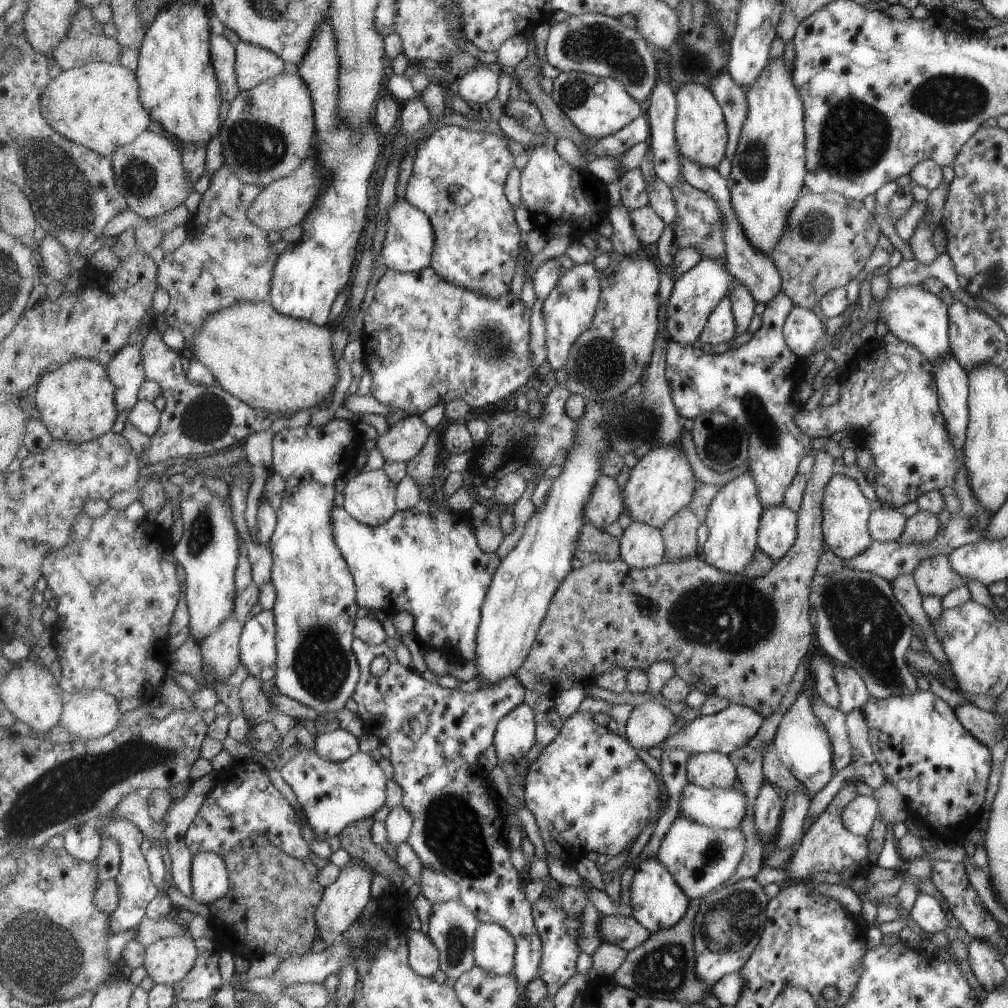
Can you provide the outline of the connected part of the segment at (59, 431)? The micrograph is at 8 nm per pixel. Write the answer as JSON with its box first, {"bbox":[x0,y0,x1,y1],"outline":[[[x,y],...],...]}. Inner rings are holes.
{"bbox":[36,358,118,444],"outline":[[[75,358],[59,365],[54,372],[45,372],[37,384],[36,407],[54,439],[63,438],[67,442],[83,444],[112,432],[118,415],[115,402],[117,388],[107,365],[98,359]]]}

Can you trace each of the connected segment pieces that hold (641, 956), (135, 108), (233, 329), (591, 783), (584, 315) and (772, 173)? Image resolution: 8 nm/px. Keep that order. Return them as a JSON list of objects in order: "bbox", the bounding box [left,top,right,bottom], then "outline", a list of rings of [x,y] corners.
[{"bbox":[612,898,713,1005],"outline":[[[703,898],[691,900],[690,910],[676,926],[653,933],[651,938],[629,951],[623,966],[612,975],[617,984],[635,990],[653,1000],[678,1001],[683,1005],[704,1001],[713,992],[713,986],[697,976],[697,954],[694,942],[695,918]]]},{"bbox":[42,61,153,157],"outline":[[[98,61],[62,71],[42,96],[42,114],[63,136],[85,146],[105,157],[113,157],[115,152],[127,144],[132,144],[153,122],[151,112],[141,102],[141,84],[137,71],[120,63]]]},{"bbox":[192,301,339,415],"outline":[[[267,301],[235,302],[234,306],[205,318],[203,326],[199,326],[192,354],[217,376],[220,387],[249,406],[281,415],[297,413],[321,406],[325,397],[335,392],[339,366],[333,356],[332,330],[330,326],[317,326],[307,320],[286,316]]]},{"bbox":[523,712,670,866],"outline":[[[577,712],[574,716],[567,719],[559,736],[543,749],[538,758],[532,762],[525,778],[526,784],[523,800],[538,824],[546,852],[549,857],[556,856],[567,866],[574,866],[580,858],[586,857],[589,852],[598,853],[602,859],[603,857],[612,858],[617,856],[617,854],[621,854],[625,848],[632,846],[633,842],[637,840],[638,836],[641,836],[641,832],[643,832],[649,824],[658,823],[670,799],[669,793],[667,798],[663,798],[663,792],[667,791],[667,789],[661,790],[659,778],[657,778],[655,772],[639,758],[639,754],[637,754],[637,750],[631,745],[631,742],[629,742],[627,738],[623,738],[621,734],[617,734],[614,728],[610,726],[599,726],[599,724],[595,722],[593,715],[594,714],[591,714],[591,712]]]},{"bbox":[543,260,602,371],"outline":[[[595,260],[573,263],[570,269],[564,270],[558,286],[551,292],[550,298],[543,304],[545,322],[547,322],[548,362],[554,371],[565,369],[570,361],[571,350],[577,341],[591,326],[598,314],[602,298],[602,274],[597,270]]]},{"bbox":[728,58,805,254],"outline":[[[769,58],[761,76],[747,91],[749,114],[732,162],[728,184],[735,212],[753,246],[768,254],[782,237],[790,211],[799,199],[805,174],[803,102],[787,58]]]}]

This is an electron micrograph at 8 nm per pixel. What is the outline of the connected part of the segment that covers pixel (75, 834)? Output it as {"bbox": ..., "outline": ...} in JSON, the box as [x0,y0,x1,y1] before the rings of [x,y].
{"bbox":[64,822,104,864],"outline":[[[92,822],[67,830],[64,837],[66,838],[64,848],[70,854],[79,860],[87,860],[87,862],[96,864],[101,855],[104,841],[99,829],[94,828]]]}

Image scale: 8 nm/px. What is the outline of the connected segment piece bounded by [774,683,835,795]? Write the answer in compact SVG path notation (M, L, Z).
M805 686L797 699L784 711L781 722L776 726L775 749L781 766L785 766L802 787L810 794L818 793L826 787L827 782L835 776L832 751L829 738L823 730L823 724L811 712L813 688Z

